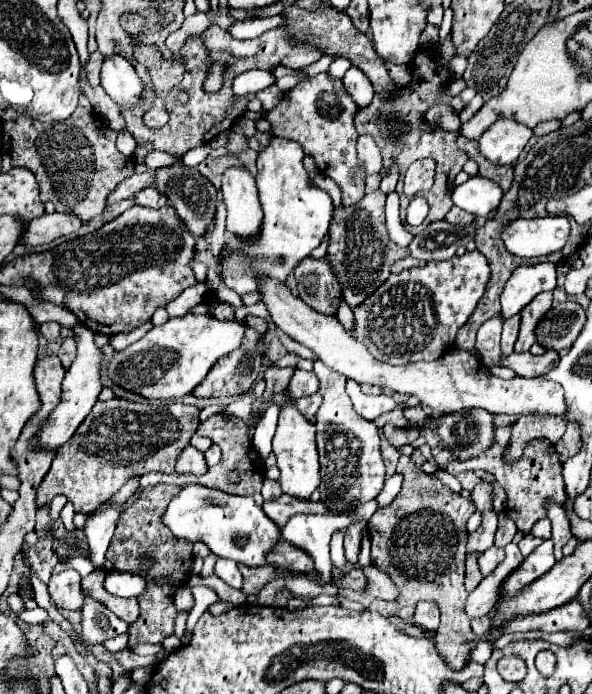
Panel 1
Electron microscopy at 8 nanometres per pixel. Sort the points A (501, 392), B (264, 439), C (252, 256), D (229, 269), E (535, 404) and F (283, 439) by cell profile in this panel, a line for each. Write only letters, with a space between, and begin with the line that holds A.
A E
B
C D
F

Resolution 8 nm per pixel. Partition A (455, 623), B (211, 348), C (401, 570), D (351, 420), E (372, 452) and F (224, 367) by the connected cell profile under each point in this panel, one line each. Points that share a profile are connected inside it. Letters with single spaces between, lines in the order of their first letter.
A C
B
D E
F

